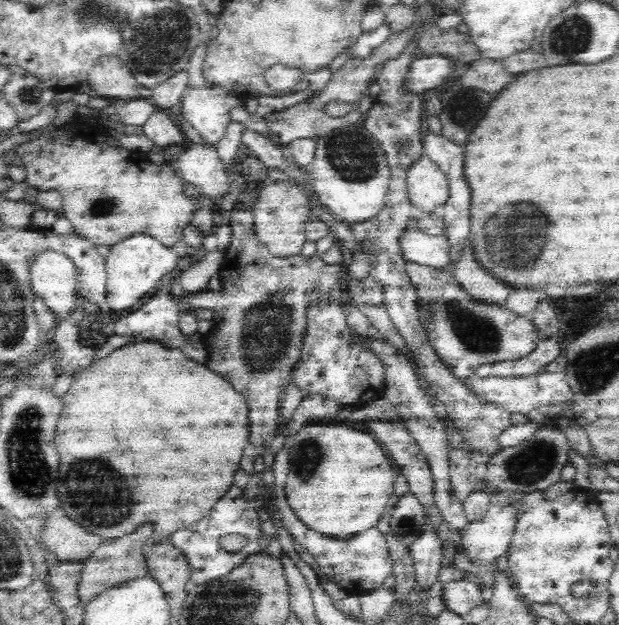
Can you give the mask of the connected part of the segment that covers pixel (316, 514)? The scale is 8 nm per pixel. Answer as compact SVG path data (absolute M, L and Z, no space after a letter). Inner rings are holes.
M310 423L289 442L288 452L291 462L285 483L287 502L308 528L330 538L345 540L377 525L394 493L392 487L398 472L374 435L336 423ZM318 447L322 455L320 459L306 459L308 463L316 461L316 469L312 477L304 481L302 453L318 453Z

